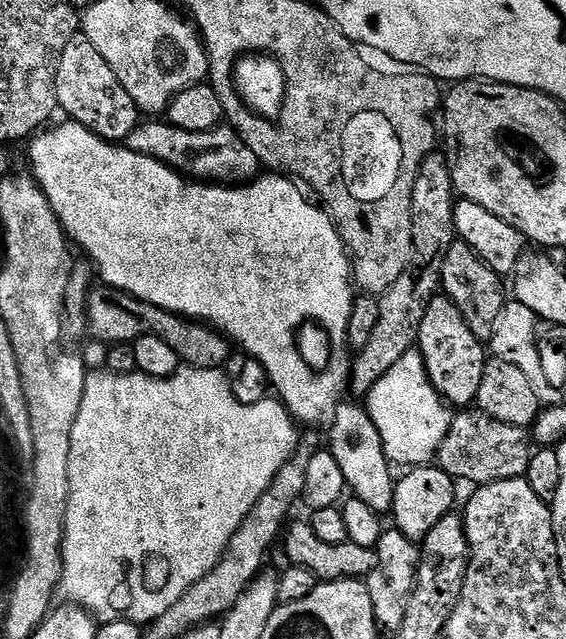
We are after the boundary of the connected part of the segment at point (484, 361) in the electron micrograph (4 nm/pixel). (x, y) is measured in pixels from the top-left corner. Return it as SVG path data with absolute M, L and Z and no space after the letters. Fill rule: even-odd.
M436 296L429 304L425 320L421 320L417 349L423 358L431 387L448 406L467 408L478 399L481 376L487 367L489 354L481 339L473 336L459 309L447 297Z

